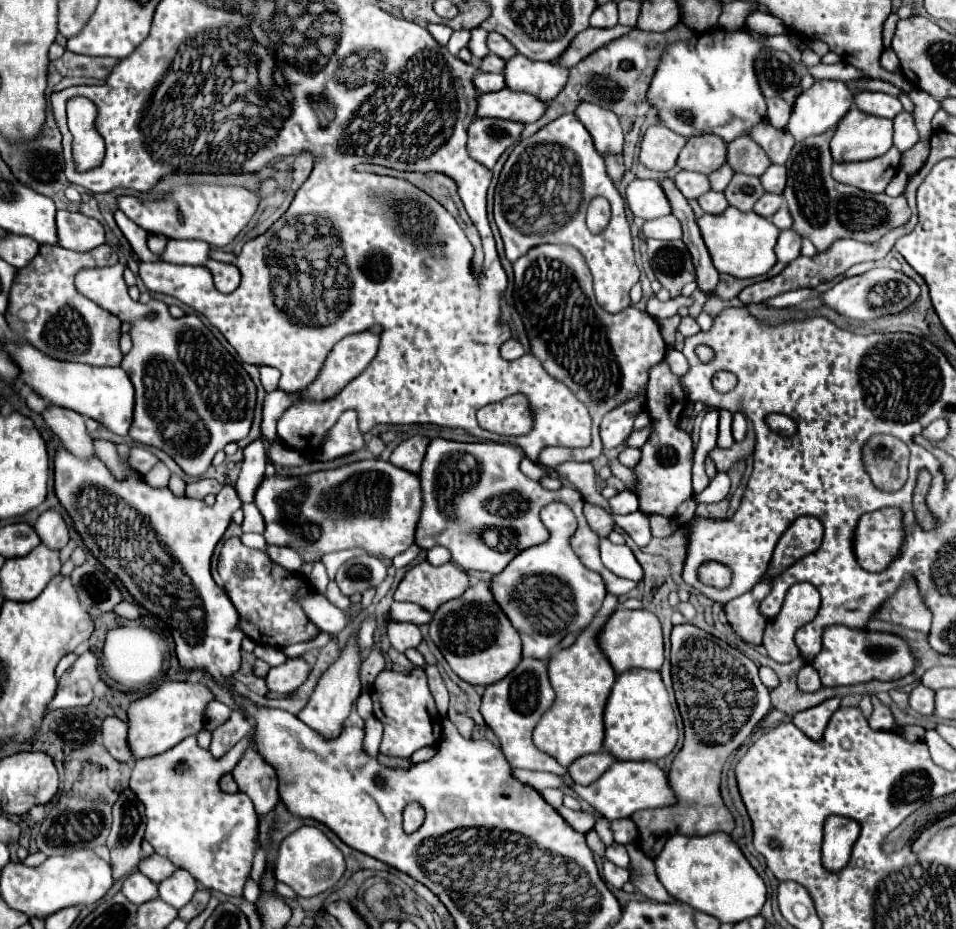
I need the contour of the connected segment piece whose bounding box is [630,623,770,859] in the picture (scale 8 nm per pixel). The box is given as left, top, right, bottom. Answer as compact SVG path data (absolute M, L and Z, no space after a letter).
M690 623L676 625L672 629L672 681L678 709L684 719L684 747L674 757L668 775L670 787L674 789L678 803L670 809L638 811L630 817L638 827L638 845L650 859L656 859L660 855L660 851L664 849L664 841L668 841L668 837L674 833L680 835L710 835L716 831L732 833L734 819L720 797L720 773L724 761L732 755L732 751L744 743L744 739L752 733L756 723L770 711L770 691L762 685L758 677L758 667L738 649L730 647L726 641Z

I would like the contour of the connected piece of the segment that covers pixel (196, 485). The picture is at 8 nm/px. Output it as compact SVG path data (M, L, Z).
M198 479L190 485L186 485L186 495L192 499L204 499L206 495L218 495L222 489L222 483L218 483L216 479Z

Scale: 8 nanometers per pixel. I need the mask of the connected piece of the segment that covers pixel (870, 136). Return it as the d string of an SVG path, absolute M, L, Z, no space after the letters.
M852 107L838 123L830 141L834 161L864 161L892 147L892 121Z

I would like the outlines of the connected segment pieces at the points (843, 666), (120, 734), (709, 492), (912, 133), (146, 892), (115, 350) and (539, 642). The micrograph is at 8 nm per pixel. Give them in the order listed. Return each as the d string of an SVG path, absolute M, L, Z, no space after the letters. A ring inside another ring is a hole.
M830 625L824 629L822 651L809 663L818 671L824 687L858 685L858 683L868 683L872 679L894 681L910 675L916 669L916 659L902 637L894 633L850 629L846 625Z
M106 717L102 723L102 743L108 753L124 763L134 761L132 751L128 747L128 725L116 717Z
M717 471L708 487L697 495L698 503L716 503L723 500L730 491L731 480L728 475L722 471Z
M908 111L898 113L898 117L894 117L894 145L900 151L908 151L912 145L916 145L918 139L920 137L914 123L914 115Z
M134 871L130 877L124 879L122 893L128 897L130 903L142 905L142 903L158 897L158 885L154 881L150 881L146 875L142 875L140 871Z
M40 245L34 261L16 271L4 315L8 327L20 339L34 343L36 349L42 349L54 359L118 367L124 357L118 345L120 319L80 295L72 283L74 273L82 267L108 267L114 263L118 263L118 255L108 245L100 245L86 253L68 251L58 245Z
M562 503L546 505L542 509L542 523L550 533L548 541L522 551L502 573L492 577L498 605L502 605L512 625L524 637L524 657L536 659L548 659L550 651L568 633L580 633L588 627L606 597L602 577L584 567L570 547L570 537L576 531L576 517L570 513L570 507Z

